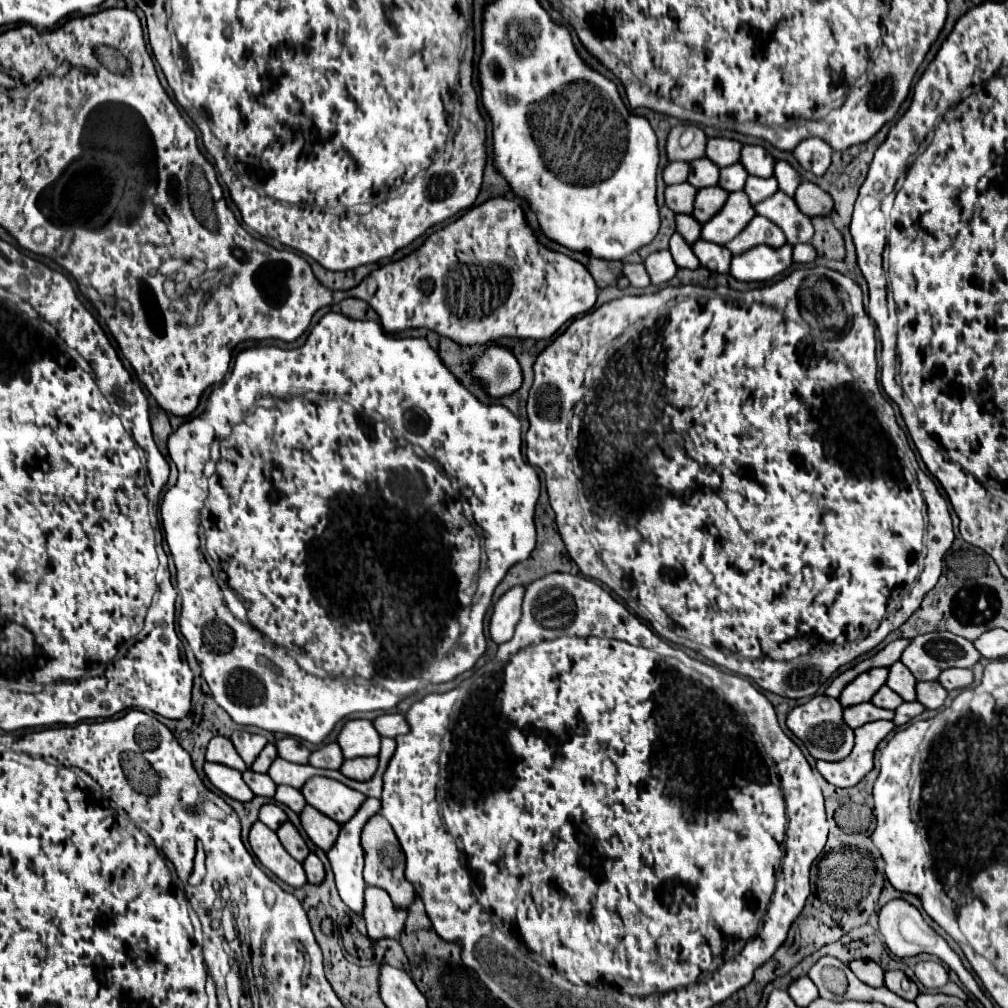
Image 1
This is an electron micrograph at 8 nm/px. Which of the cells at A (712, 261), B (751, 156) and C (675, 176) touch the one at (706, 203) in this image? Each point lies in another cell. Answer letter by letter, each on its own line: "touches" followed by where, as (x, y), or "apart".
A: apart
B: apart
C: apart

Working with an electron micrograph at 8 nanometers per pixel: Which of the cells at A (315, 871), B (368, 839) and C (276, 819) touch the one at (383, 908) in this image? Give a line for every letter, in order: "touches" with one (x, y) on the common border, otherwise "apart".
A: apart
B: touches (389, 896)
C: apart

